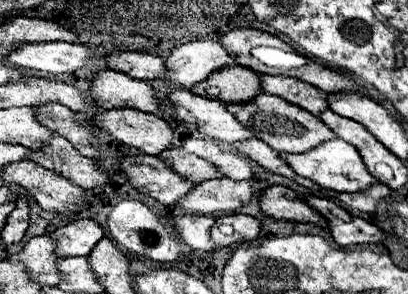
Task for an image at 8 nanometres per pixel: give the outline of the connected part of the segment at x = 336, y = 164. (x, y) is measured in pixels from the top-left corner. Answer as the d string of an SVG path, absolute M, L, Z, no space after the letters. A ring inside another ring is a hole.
M329 139L325 143L321 143L319 147L313 147L309 153L279 153L279 157L283 161L287 161L287 165L301 177L311 179L313 183L325 187L325 189L333 189L333 191L363 191L367 187L371 187L375 183L373 175L365 169L365 163L361 161L361 155L357 153L357 149L353 149L353 145L341 141L341 139Z

